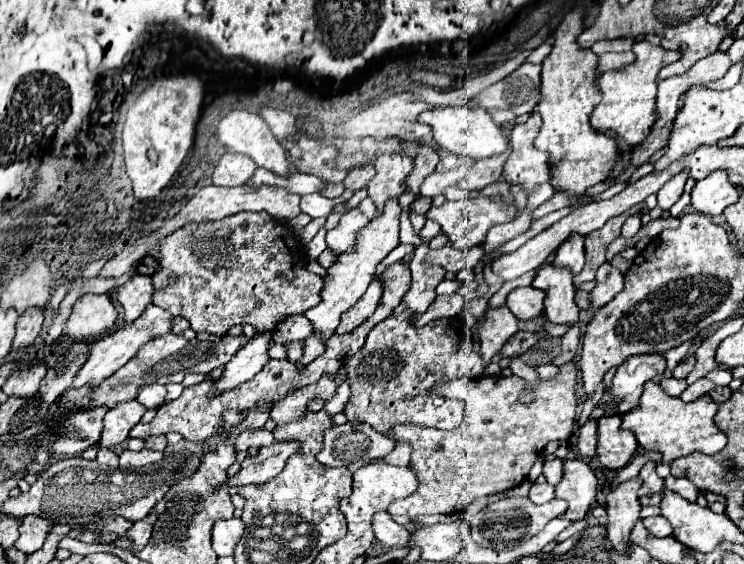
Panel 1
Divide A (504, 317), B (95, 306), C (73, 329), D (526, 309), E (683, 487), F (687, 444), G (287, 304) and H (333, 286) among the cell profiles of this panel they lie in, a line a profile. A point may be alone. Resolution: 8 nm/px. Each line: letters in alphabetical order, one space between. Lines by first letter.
A
B C
D
E
F
G
H

